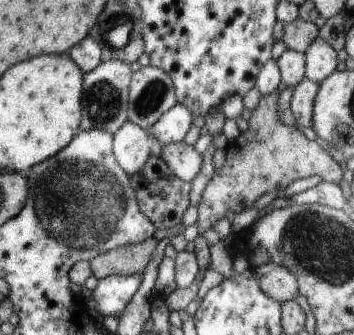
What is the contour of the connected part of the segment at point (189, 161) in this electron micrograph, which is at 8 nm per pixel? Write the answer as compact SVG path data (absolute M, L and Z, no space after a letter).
M184 141L162 145L160 158L166 162L174 176L183 181L192 181L202 168L202 155Z

